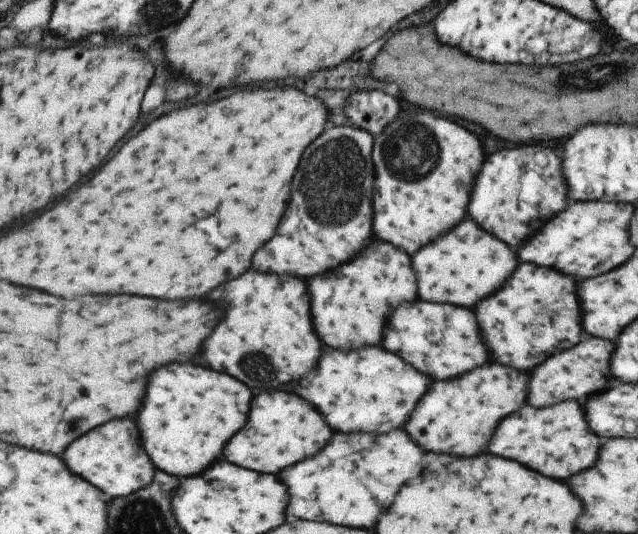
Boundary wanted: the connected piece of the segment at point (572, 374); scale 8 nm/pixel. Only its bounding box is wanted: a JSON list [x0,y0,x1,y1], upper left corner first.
[527,336,614,407]

